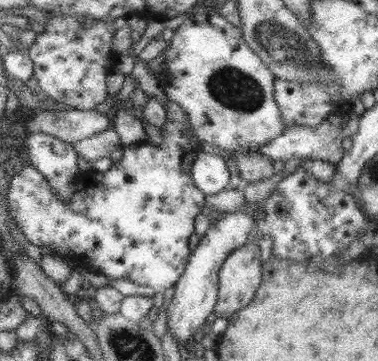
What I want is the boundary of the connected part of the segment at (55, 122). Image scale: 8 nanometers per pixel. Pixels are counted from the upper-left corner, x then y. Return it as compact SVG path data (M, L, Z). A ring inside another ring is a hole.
M71 109L63 111L46 110L27 120L25 130L29 133L45 133L60 141L73 143L107 130L111 114L93 110Z

